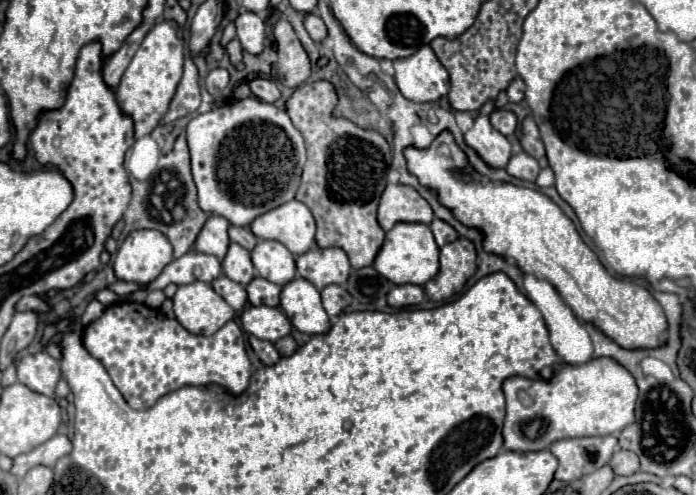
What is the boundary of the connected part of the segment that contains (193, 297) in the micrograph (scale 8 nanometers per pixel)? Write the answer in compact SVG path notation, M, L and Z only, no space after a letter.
M204 282L180 286L172 302L176 320L192 334L214 334L234 318L234 310Z

